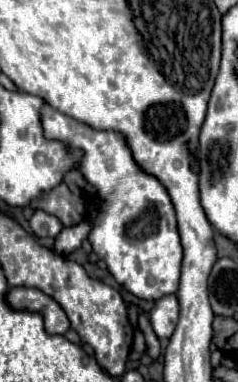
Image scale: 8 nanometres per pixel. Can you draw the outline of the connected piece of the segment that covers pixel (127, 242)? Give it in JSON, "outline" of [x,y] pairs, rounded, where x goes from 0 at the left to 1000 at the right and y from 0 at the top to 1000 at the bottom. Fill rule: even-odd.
{"outline":[[[218,277],[176,288],[176,330],[193,361],[261,366],[294,387],[345,387],[353,414],[328,440],[403,492],[429,524],[429,555],[378,607],[395,660],[454,691],[462,717],[563,775],[605,785],[672,785],[739,770],[765,691],[765,639],[739,597],[739,560],[697,492],[630,455],[597,450],[496,346],[412,346]]]}

